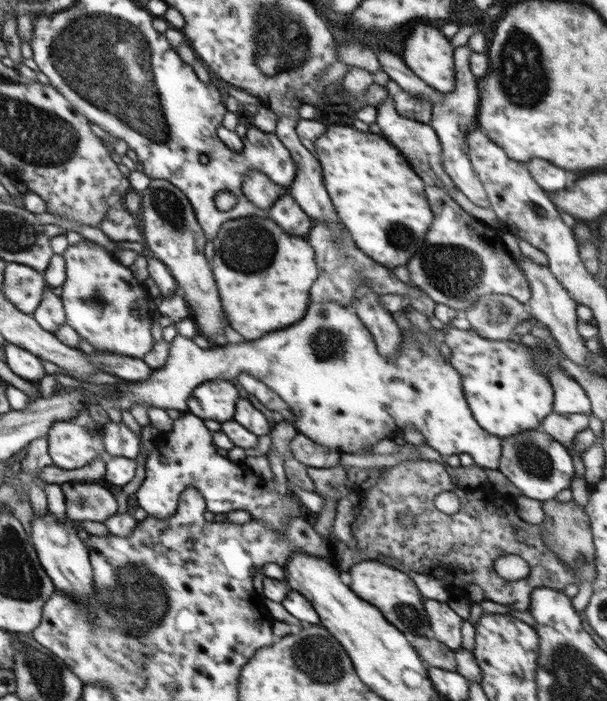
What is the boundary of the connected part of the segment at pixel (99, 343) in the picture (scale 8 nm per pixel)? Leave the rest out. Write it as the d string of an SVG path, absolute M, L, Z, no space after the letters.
M86 240L68 245L62 256L66 263L66 280L62 287L66 323L96 351L116 353L141 359L152 350L150 295L129 267L102 246Z

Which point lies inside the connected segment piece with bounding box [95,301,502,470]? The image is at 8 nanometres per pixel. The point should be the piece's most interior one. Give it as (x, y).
(342, 393)

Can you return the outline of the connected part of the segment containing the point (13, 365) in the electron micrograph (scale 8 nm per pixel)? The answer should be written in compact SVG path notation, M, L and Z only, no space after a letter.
M5 343L4 348L6 364L20 378L34 382L35 380L41 380L47 374L41 359L37 356L10 343Z

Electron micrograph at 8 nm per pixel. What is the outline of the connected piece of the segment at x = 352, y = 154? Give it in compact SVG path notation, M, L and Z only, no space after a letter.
M332 126L314 141L313 152L320 161L324 187L342 224L366 256L394 269L406 265L422 250L434 215L422 180L390 142L375 133L364 134L354 128Z

